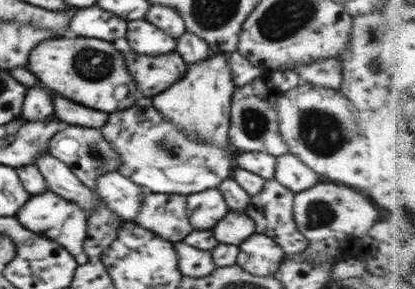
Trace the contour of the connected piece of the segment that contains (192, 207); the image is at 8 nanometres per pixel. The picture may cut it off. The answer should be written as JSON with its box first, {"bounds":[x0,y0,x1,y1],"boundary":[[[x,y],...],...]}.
{"bounds":[186,188,230,230],"boundary":[[[218,188],[187,196],[186,208],[193,230],[215,227],[230,211]]]}

